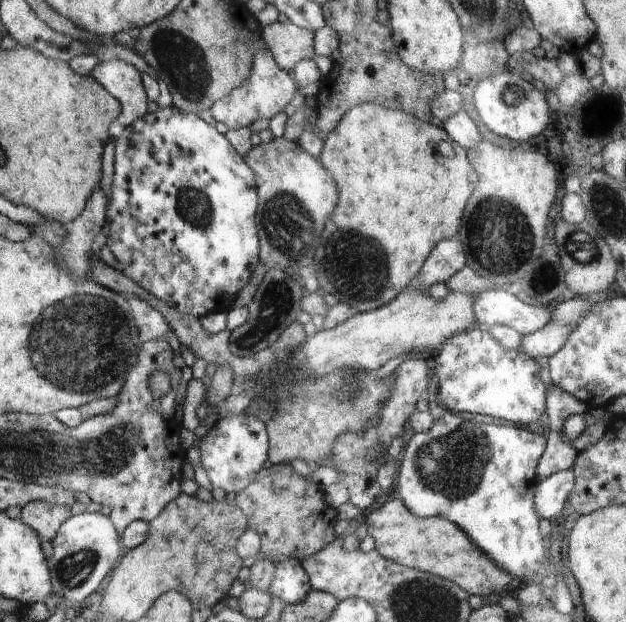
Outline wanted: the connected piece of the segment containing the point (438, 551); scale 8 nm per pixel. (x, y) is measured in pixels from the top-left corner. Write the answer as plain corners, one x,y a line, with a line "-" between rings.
395,498
365,515
367,535
374,539
375,551
395,564
415,568
457,583
469,596
485,598
491,593
504,595
513,579
510,573
494,564
456,525
442,517
420,518

